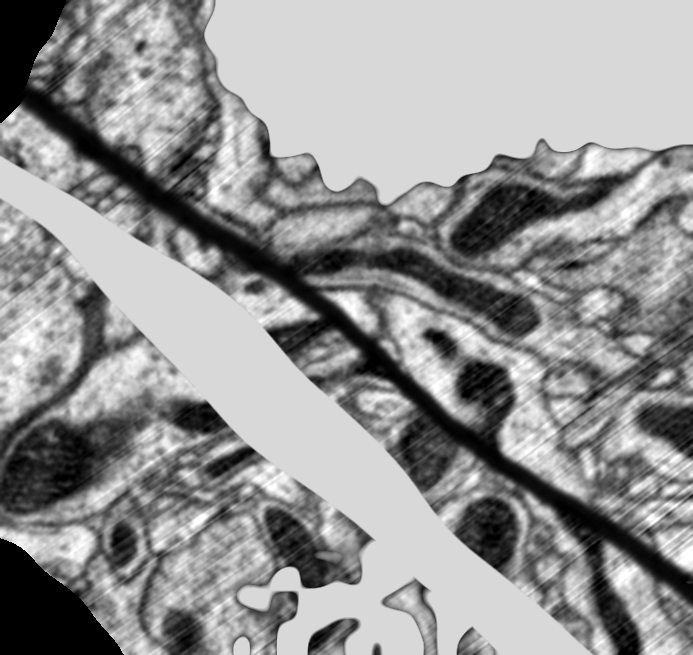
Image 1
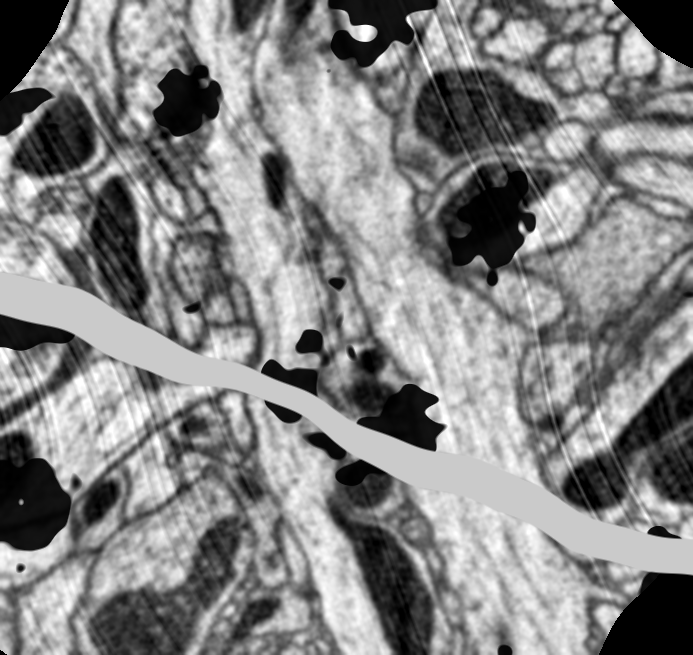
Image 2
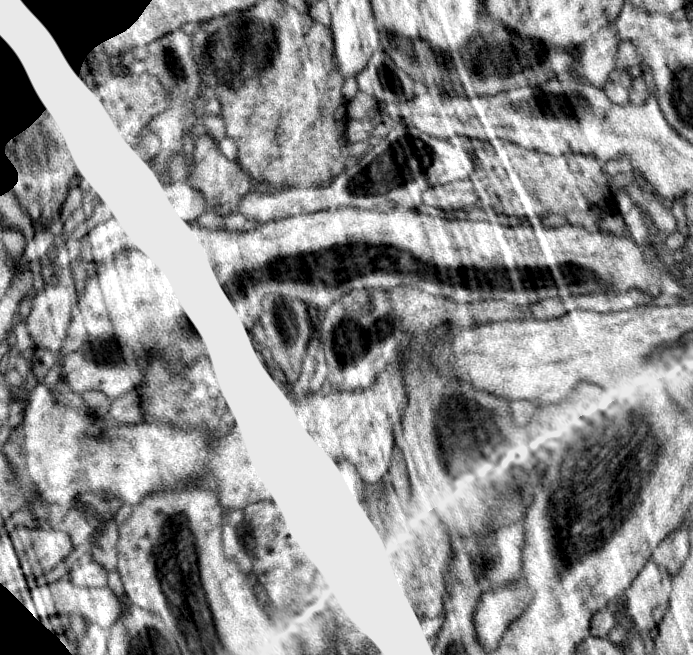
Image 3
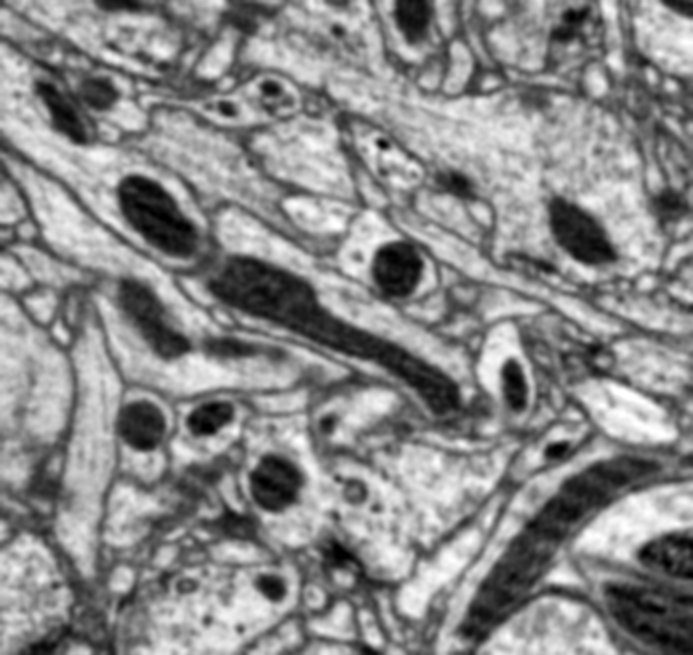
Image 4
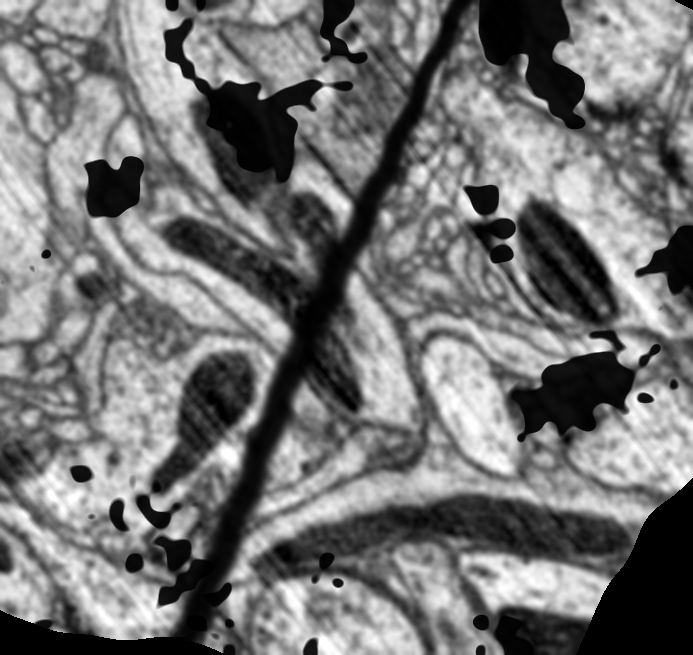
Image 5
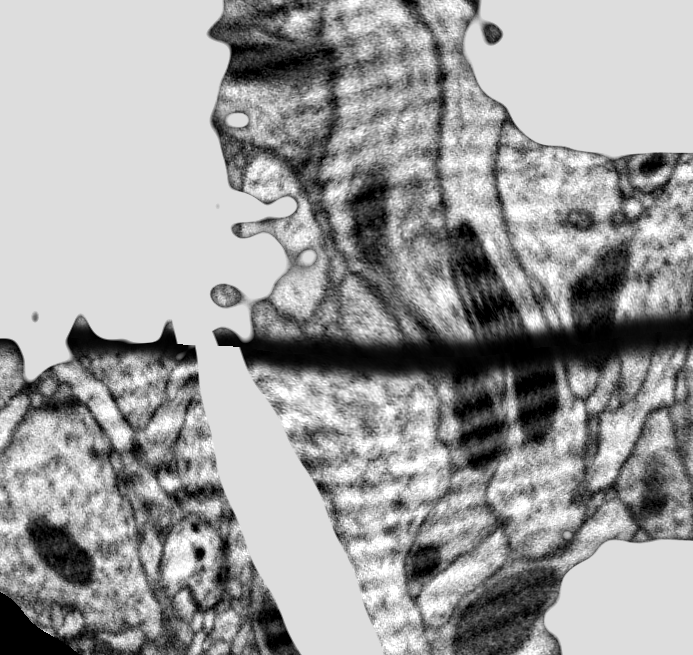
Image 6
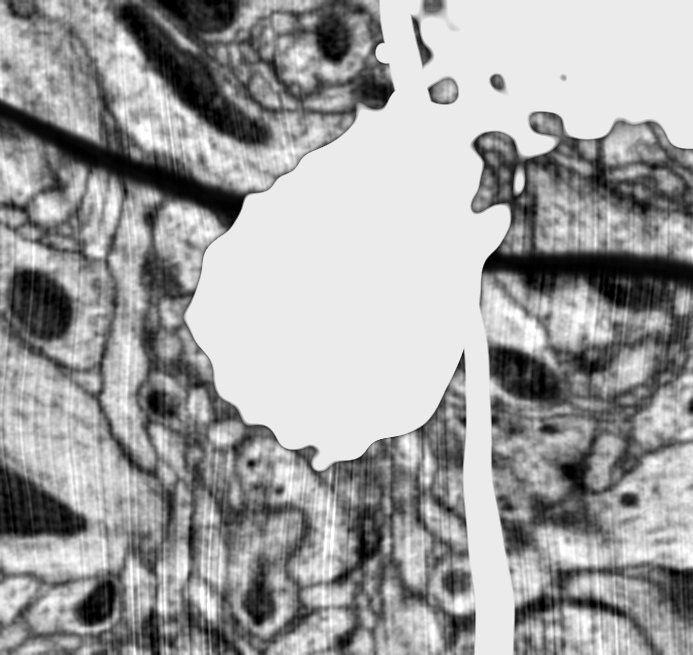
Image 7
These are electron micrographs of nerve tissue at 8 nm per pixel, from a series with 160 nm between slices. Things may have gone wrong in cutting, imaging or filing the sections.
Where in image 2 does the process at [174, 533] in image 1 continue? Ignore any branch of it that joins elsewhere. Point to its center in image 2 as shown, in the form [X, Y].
[152, 488]

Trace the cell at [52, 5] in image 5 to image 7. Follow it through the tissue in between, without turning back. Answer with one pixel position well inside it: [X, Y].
[9, 167]

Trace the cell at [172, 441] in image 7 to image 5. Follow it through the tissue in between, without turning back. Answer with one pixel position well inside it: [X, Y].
[127, 149]

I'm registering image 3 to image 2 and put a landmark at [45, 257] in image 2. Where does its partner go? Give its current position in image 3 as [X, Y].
[571, 37]

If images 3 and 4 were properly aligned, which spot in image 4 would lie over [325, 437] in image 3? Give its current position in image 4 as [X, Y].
[357, 181]

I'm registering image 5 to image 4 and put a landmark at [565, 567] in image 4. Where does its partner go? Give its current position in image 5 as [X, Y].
[400, 570]

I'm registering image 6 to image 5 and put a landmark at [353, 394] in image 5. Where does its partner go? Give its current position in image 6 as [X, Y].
[400, 189]

